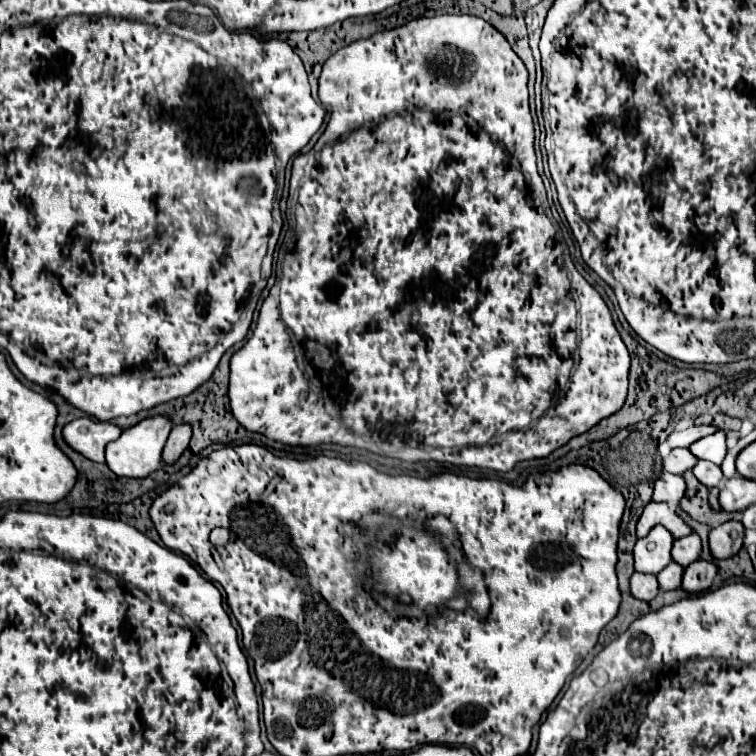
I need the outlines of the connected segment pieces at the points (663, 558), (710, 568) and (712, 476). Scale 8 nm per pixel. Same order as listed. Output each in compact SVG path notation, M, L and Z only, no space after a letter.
M662 526L650 530L646 538L640 538L634 546L634 570L642 574L658 574L670 564L670 548L674 538Z
M696 560L690 566L684 568L682 574L682 590L686 590L688 594L698 594L710 588L712 580L716 576L716 564L714 562L702 562Z
M700 460L692 466L692 472L698 478L698 482L702 482L708 488L716 488L722 482L722 470L720 470L720 466L716 466L712 462Z

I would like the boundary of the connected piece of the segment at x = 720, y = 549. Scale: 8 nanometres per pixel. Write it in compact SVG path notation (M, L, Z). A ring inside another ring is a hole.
M730 520L712 528L708 534L708 548L714 560L726 560L738 554L744 540L744 526L742 522Z

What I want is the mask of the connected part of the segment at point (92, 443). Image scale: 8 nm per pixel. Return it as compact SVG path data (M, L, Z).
M76 418L62 428L64 442L92 462L104 462L106 444L122 434L112 422L98 422L92 418Z

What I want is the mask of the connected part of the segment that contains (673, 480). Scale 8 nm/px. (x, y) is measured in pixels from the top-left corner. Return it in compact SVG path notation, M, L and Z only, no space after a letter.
M662 472L662 476L654 482L654 494L652 494L652 502L668 502L668 504L678 504L682 494L686 490L686 484L682 480L682 476L670 474L670 472Z

